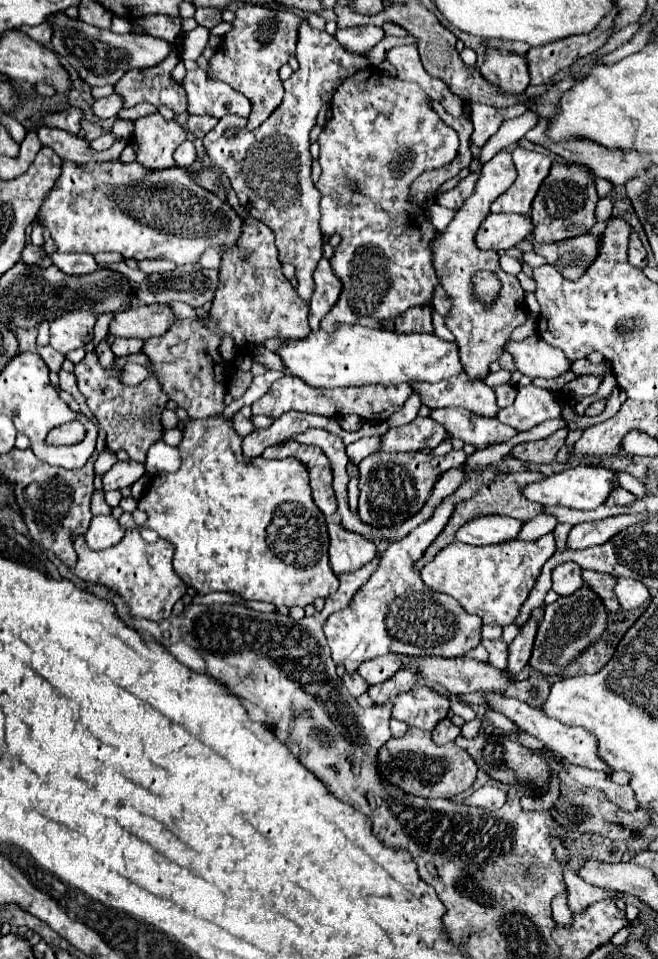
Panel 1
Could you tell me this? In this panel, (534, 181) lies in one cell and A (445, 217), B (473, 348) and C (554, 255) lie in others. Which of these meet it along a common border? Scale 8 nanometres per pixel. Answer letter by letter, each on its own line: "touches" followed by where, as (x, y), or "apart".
A: apart
B: touches (512, 182)
C: apart

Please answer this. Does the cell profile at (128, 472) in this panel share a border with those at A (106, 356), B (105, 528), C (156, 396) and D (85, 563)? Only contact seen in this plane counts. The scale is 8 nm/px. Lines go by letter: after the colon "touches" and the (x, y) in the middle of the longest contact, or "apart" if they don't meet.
A: apart
B: apart
C: touches (136, 460)
D: apart

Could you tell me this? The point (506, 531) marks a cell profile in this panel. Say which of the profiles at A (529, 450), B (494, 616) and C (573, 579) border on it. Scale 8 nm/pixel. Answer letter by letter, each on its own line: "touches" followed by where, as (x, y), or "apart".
A: apart
B: touches (484, 545)
C: apart

